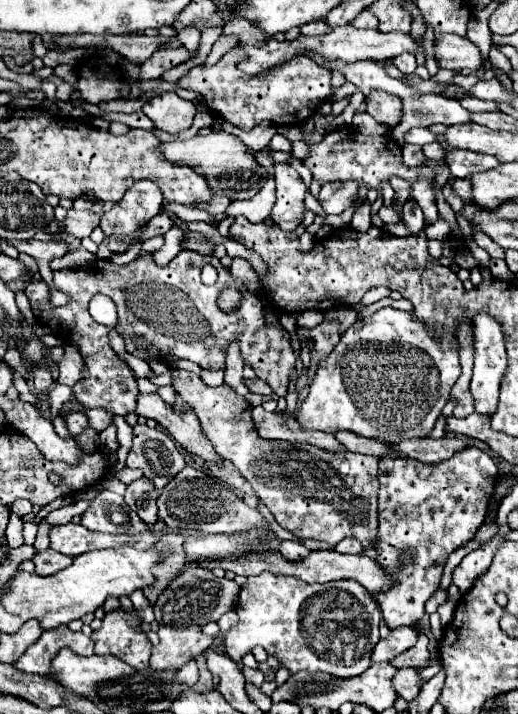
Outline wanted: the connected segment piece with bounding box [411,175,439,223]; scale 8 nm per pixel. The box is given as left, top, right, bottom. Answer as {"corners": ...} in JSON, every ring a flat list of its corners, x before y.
{"corners":[[423,175,413,183,413,193,411,193,411,195,417,199,419,207,423,209,425,219,427,219,427,221,431,221,431,223,435,223,435,221,439,219,437,205,435,205,435,193,433,193,431,183,429,183]]}

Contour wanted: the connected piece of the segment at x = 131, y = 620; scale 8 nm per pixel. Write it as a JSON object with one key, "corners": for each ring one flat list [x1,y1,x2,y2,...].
{"corners":[[123,607,105,613,99,631,93,631,95,655,117,655,121,661,141,669,149,665,151,641,141,631,143,619,137,611,127,613]]}

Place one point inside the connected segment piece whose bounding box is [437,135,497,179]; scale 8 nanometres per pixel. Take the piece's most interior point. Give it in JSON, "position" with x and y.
{"position":[462,163]}

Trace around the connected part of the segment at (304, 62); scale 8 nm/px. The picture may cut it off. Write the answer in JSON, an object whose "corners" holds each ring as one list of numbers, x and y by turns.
{"corners":[[231,49,215,65,197,65,187,71,179,79,179,87,201,93,213,115,223,117,243,131,251,131,261,121,269,121,275,127,303,125,307,117,311,117,319,107,319,101,327,101,331,97,331,71,319,67,309,57,297,55,291,61,271,67,269,71,263,71,259,75,243,73,237,67,237,63,243,59,245,51]]}

